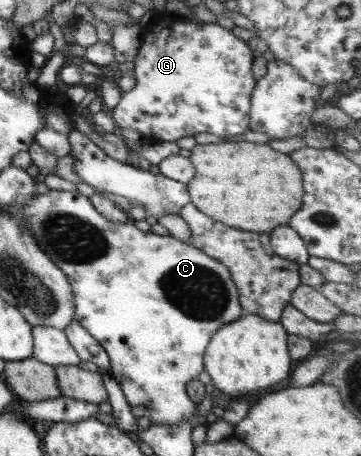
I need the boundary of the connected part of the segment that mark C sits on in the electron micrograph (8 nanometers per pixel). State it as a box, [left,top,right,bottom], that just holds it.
[21,190,245,425]

